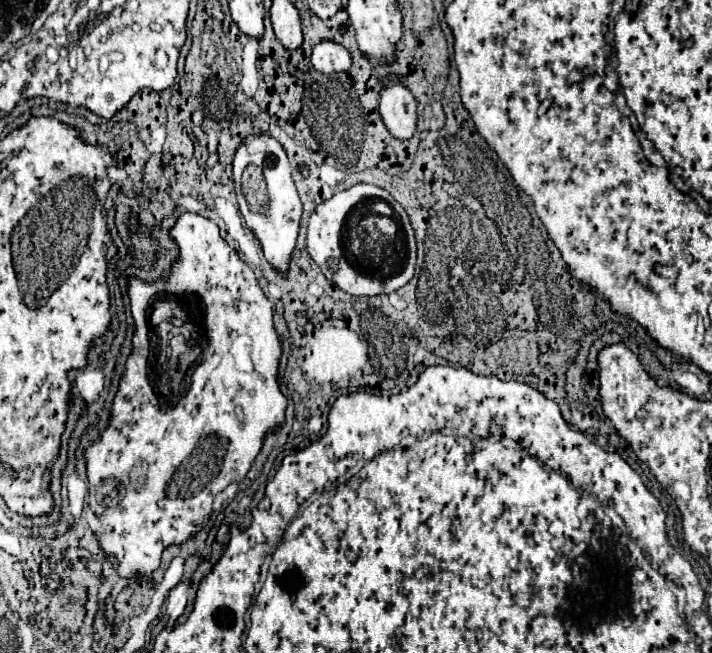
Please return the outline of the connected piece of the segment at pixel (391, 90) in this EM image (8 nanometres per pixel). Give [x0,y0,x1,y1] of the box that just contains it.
[380,80,416,140]

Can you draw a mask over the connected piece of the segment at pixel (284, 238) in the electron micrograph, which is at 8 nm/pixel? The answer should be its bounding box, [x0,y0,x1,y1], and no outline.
[234,134,302,274]

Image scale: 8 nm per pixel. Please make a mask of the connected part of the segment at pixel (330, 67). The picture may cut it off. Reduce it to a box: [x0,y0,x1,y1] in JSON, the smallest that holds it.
[312,42,352,74]

